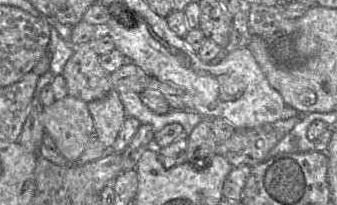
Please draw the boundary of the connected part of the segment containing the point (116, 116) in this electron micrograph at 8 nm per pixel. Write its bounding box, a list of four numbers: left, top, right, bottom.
[87,90,127,150]

